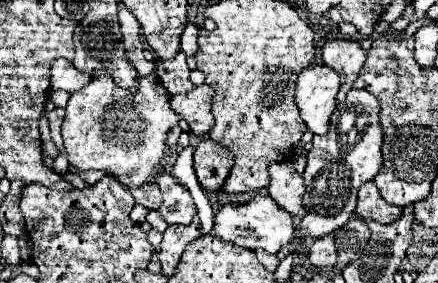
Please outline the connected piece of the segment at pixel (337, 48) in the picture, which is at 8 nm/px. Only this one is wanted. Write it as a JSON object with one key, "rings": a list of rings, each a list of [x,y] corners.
{"rings":[[[336,39],[336,41],[326,41],[324,43],[322,59],[328,67],[338,71],[338,75],[342,79],[342,85],[340,85],[340,91],[338,91],[338,97],[336,97],[338,103],[342,103],[346,93],[352,89],[352,83],[356,81],[358,71],[364,65],[366,51],[356,41]]]}

